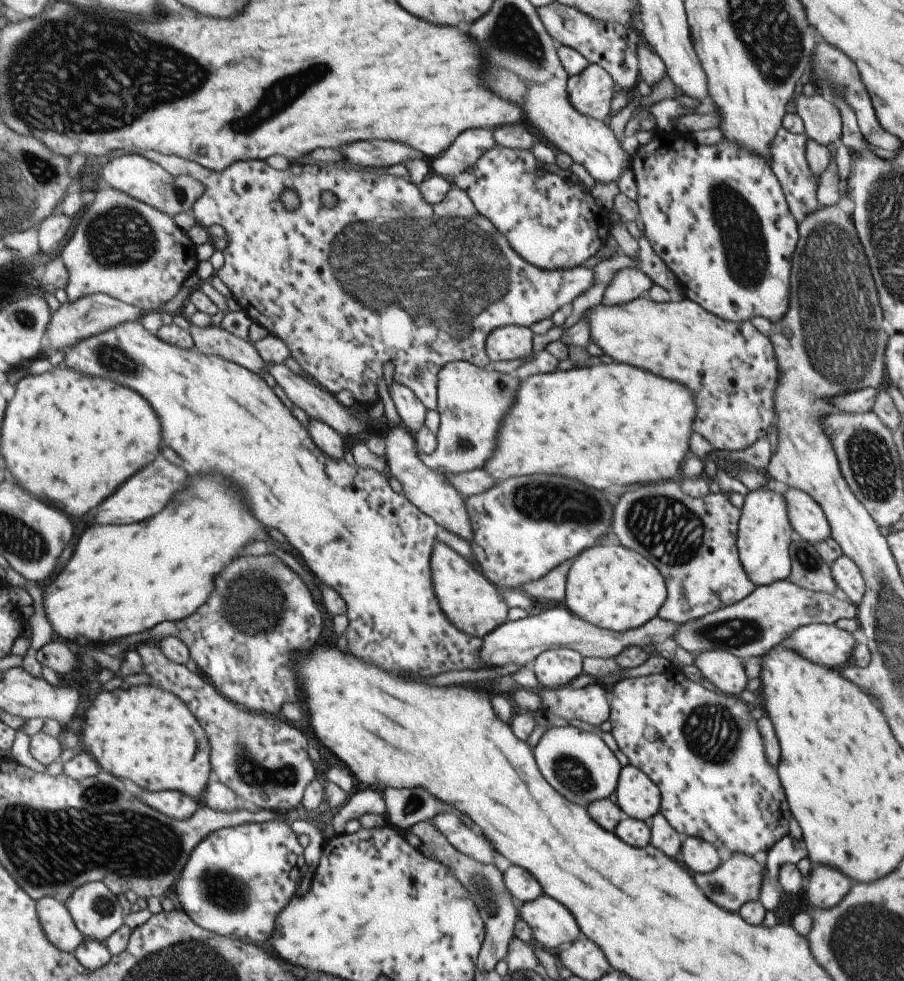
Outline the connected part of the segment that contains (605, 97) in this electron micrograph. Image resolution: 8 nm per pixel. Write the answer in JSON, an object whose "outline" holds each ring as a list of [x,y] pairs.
{"outline":[[[589,63],[581,73],[566,80],[570,105],[581,114],[602,121],[610,111],[613,79],[598,64]]]}

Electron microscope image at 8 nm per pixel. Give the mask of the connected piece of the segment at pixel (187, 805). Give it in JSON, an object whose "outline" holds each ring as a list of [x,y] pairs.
{"outline":[[[141,789],[137,798],[153,810],[179,820],[189,818],[199,806],[195,798],[174,790],[151,792]]]}

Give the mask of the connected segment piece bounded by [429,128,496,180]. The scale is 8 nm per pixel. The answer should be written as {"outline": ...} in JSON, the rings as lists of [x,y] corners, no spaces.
{"outline":[[[492,128],[467,129],[458,134],[447,150],[429,161],[432,172],[451,180],[470,169],[483,153],[496,144],[493,131]]]}

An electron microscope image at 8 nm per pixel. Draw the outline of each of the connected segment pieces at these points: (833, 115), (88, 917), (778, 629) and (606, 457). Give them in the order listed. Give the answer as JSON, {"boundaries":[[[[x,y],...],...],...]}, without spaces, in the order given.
{"boundaries":[[[[816,92],[810,98],[805,98],[803,94],[795,98],[797,115],[804,124],[804,134],[808,138],[811,138],[813,142],[821,144],[821,146],[827,146],[831,142],[837,142],[841,138],[840,132],[840,112],[824,94]]],[[[101,881],[82,884],[62,904],[75,928],[87,939],[104,942],[123,924],[117,897]]],[[[783,579],[768,585],[755,587],[745,598],[725,608],[703,615],[701,618],[679,624],[680,627],[675,633],[672,633],[672,639],[677,646],[689,652],[693,658],[704,650],[727,651],[735,658],[761,657],[775,644],[783,644],[796,628],[815,623],[833,625],[839,618],[856,618],[856,606],[839,592],[815,592]]],[[[625,363],[537,373],[519,383],[514,402],[499,425],[494,453],[481,469],[495,482],[521,475],[549,474],[551,470],[551,474],[577,480],[595,490],[678,479],[682,460],[689,454],[688,438],[692,433],[694,412],[695,405],[686,387]]]]}

